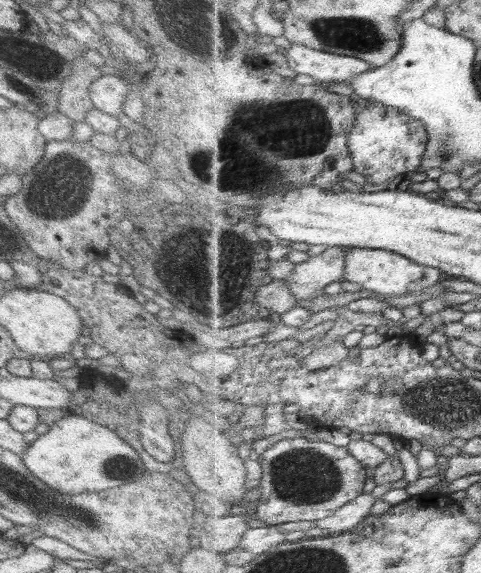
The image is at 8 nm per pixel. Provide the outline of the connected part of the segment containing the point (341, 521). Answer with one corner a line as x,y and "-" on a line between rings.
363,493
359,498
347,503
347,506
341,507
334,515
317,521
315,525
319,529
327,530
331,536
349,533
371,514
377,501
371,493

